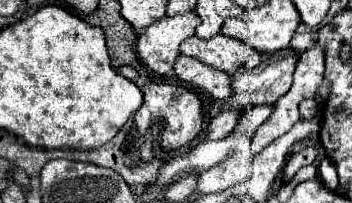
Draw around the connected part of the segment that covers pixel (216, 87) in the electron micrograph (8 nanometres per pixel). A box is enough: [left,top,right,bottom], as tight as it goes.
[174,56,232,100]

